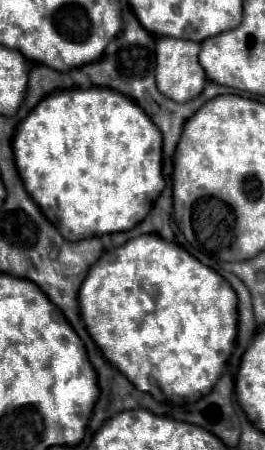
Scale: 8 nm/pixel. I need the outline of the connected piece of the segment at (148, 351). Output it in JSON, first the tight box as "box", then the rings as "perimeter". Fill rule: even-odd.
{"box":[79,235,237,403],"perimeter":[[[139,235],[135,239],[129,239],[121,247],[103,253],[99,257],[99,261],[95,265],[91,265],[91,271],[87,273],[85,281],[81,283],[79,303],[81,303],[81,317],[83,317],[85,325],[87,325],[87,331],[91,333],[91,337],[95,339],[99,349],[103,351],[105,359],[111,365],[115,365],[139,391],[151,393],[157,401],[167,401],[171,395],[179,395],[179,397],[189,398],[189,403],[193,403],[198,401],[199,396],[207,395],[213,389],[213,385],[217,383],[217,379],[221,377],[223,367],[225,367],[225,363],[231,357],[233,347],[235,347],[235,337],[237,337],[237,295],[235,295],[233,287],[217,271],[203,265],[199,259],[195,259],[183,247],[179,247],[179,245],[171,243],[171,241],[165,241],[159,235]]]}

